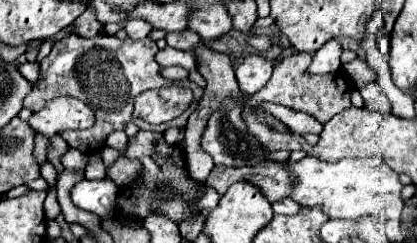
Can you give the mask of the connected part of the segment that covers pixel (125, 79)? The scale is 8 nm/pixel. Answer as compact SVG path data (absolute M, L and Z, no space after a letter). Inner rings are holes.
M71 35L65 37L61 41L57 41L51 49L51 53L41 61L41 79L39 83L35 83L33 91L25 97L25 107L31 109L32 112L41 111L51 99L57 99L59 95L69 95L81 101L87 101L89 107L97 107L95 109L95 125L91 129L85 131L65 131L61 133L61 137L69 143L69 147L75 147L79 151L83 151L85 155L91 155L93 151L101 151L105 147L105 139L109 133L113 131L125 131L127 123L137 123L139 129L149 129L149 131L167 131L169 127L185 127L189 115L195 111L199 99L203 97L203 89L199 85L195 85L193 81L185 79L185 81L169 81L161 75L161 65L155 61L159 47L155 41L151 41L149 37L133 41L133 39L117 39L111 35L105 37L95 37L95 39L83 39L79 35ZM169 85L179 85L179 87L187 87L193 91L195 99L191 103L191 107L187 109L187 113L183 113L181 117L177 117L171 123L163 123L163 125L151 125L145 121L137 121L133 119L133 103L135 97L147 89L155 89L155 87L169 87Z

